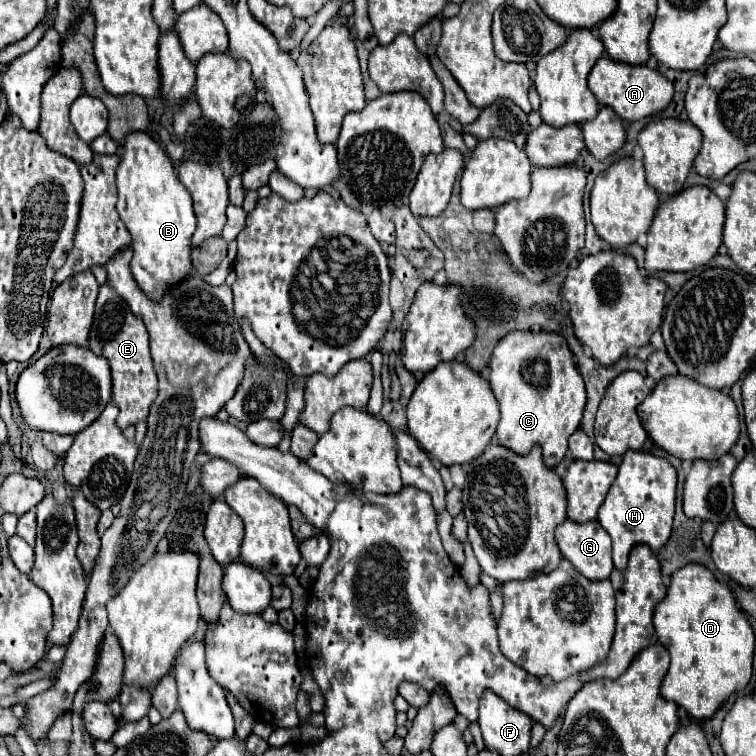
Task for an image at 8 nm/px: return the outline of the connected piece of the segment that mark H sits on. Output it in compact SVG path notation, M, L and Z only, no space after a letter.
M628 450L618 468L618 476L608 490L608 496L598 512L600 526L612 538L614 568L624 570L630 550L636 544L646 544L652 552L658 552L672 530L676 500L676 470L664 458L656 458L646 452Z

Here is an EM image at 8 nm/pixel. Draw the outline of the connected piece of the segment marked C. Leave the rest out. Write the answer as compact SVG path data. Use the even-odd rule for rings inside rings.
M510 332L508 336L504 336L500 340L500 344L496 344L492 358L490 358L490 388L498 400L500 406L500 424L496 428L496 440L500 446L520 454L528 454L530 448L534 444L542 446L542 456L544 456L544 464L548 468L554 468L566 454L568 450L568 438L572 436L572 432L576 432L580 428L580 420L582 420L582 412L584 412L584 404L586 404L586 388L584 388L584 380L578 374L578 368L574 366L574 362L560 362L558 366L558 382L540 382L536 374L536 358L540 356L544 346L552 346L554 350L566 348L566 340L558 334L534 334L534 332Z

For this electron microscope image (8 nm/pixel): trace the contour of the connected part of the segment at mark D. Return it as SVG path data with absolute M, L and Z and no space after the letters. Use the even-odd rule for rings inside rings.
M686 564L670 582L666 598L654 612L656 640L670 652L670 668L660 696L682 706L694 720L710 720L720 704L752 678L754 632L736 606L734 594L702 564Z

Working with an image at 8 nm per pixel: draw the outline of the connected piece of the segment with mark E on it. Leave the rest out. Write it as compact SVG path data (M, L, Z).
M110 284L100 286L88 346L98 356L104 356L112 368L112 402L120 408L116 424L120 428L126 428L130 424L136 424L138 420L146 420L150 404L156 398L158 390L156 372L148 348L148 332L142 320L132 314L128 304L116 294L116 290L112 290Z

